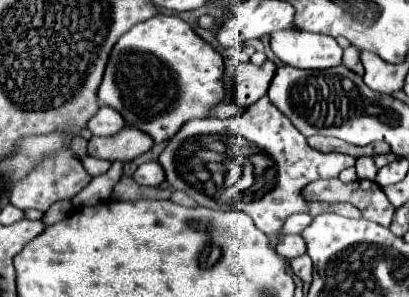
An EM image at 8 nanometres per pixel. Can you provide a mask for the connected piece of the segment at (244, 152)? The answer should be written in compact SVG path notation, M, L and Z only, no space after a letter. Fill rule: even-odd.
M262 97L260 101L256 101L254 105L250 105L248 109L242 109L236 117L232 119L216 119L216 117L206 117L206 119L192 119L188 123L182 125L180 133L176 133L176 137L172 137L166 145L166 149L160 153L160 165L166 171L166 181L176 189L186 193L188 197L192 197L198 205L202 207L210 207L210 209L242 209L246 215L250 215L256 223L256 227L260 231L264 231L266 235L278 233L286 219L290 215L310 215L313 217L322 215L322 213L336 213L342 217L352 217L352 219L360 219L362 213L349 203L328 204L328 203L308 203L302 195L302 189L316 181L317 179L330 179L330 177L338 177L340 171L354 167L356 157L344 155L344 153L320 153L316 149L312 149L306 143L306 137L298 133L298 129L290 123L288 117L284 117L284 113L280 113L268 97ZM228 161L240 161L244 165L244 169L252 169L252 185L240 191L240 187L224 187L222 183L218 185L214 181L214 173L228 173L226 163Z

